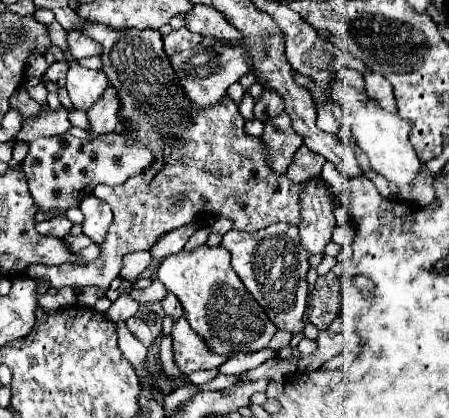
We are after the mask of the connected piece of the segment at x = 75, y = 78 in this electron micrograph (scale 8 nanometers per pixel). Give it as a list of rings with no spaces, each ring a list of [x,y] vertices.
[[[63,50],[63,53],[70,64],[66,76],[66,90],[72,106],[78,110],[88,110],[102,96],[106,88],[106,74],[102,70],[82,68],[68,50]]]

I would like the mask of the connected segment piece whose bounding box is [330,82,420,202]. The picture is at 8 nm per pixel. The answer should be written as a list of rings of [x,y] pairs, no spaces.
[[[336,82],[330,86],[330,100],[340,104],[342,120],[350,124],[352,134],[354,134],[358,146],[368,154],[372,168],[378,174],[382,174],[386,180],[392,180],[398,186],[400,200],[412,202],[410,182],[420,172],[420,160],[408,140],[408,134],[412,128],[408,124],[408,120],[402,120],[402,116],[398,116],[398,112],[386,112],[384,108],[378,108],[378,104],[374,104],[374,100],[370,100],[370,96],[366,96],[366,92],[356,90],[344,82]]]

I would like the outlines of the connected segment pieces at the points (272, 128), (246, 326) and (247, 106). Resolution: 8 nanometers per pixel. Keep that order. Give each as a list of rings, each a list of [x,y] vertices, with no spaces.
[[[280,114],[264,124],[264,134],[260,136],[262,144],[266,144],[266,162],[272,172],[284,174],[292,162],[296,148],[302,144],[302,138],[294,132],[290,116]]]
[[[202,244],[194,250],[182,250],[164,258],[158,268],[158,280],[182,302],[192,330],[206,340],[212,352],[226,356],[234,356],[236,352],[256,352],[266,348],[276,332],[276,326],[264,316],[264,310],[230,266],[230,252],[222,246],[210,248]]]
[[[245,92],[243,96],[243,100],[239,105],[239,112],[245,120],[254,119],[253,108],[255,105],[254,99]]]

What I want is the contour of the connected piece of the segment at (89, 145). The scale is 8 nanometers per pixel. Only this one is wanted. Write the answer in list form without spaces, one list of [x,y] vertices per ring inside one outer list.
[[[70,132],[62,136],[48,136],[38,138],[30,142],[30,152],[22,162],[22,168],[26,172],[28,188],[34,196],[34,202],[40,210],[50,212],[58,210],[64,214],[68,208],[78,206],[98,184],[124,184],[130,176],[136,176],[150,168],[154,162],[154,154],[142,146],[136,144],[132,148],[122,144],[122,136],[112,132],[110,136],[100,136],[94,142],[78,140]]]

